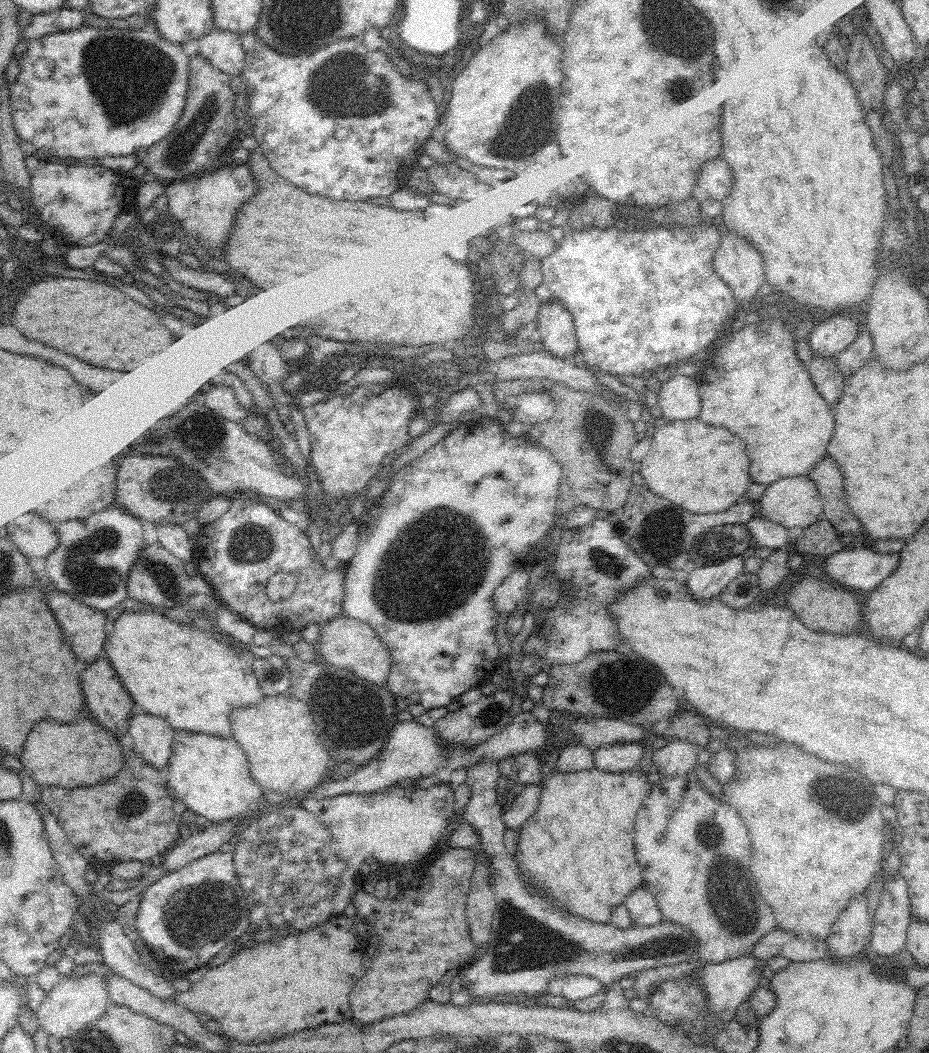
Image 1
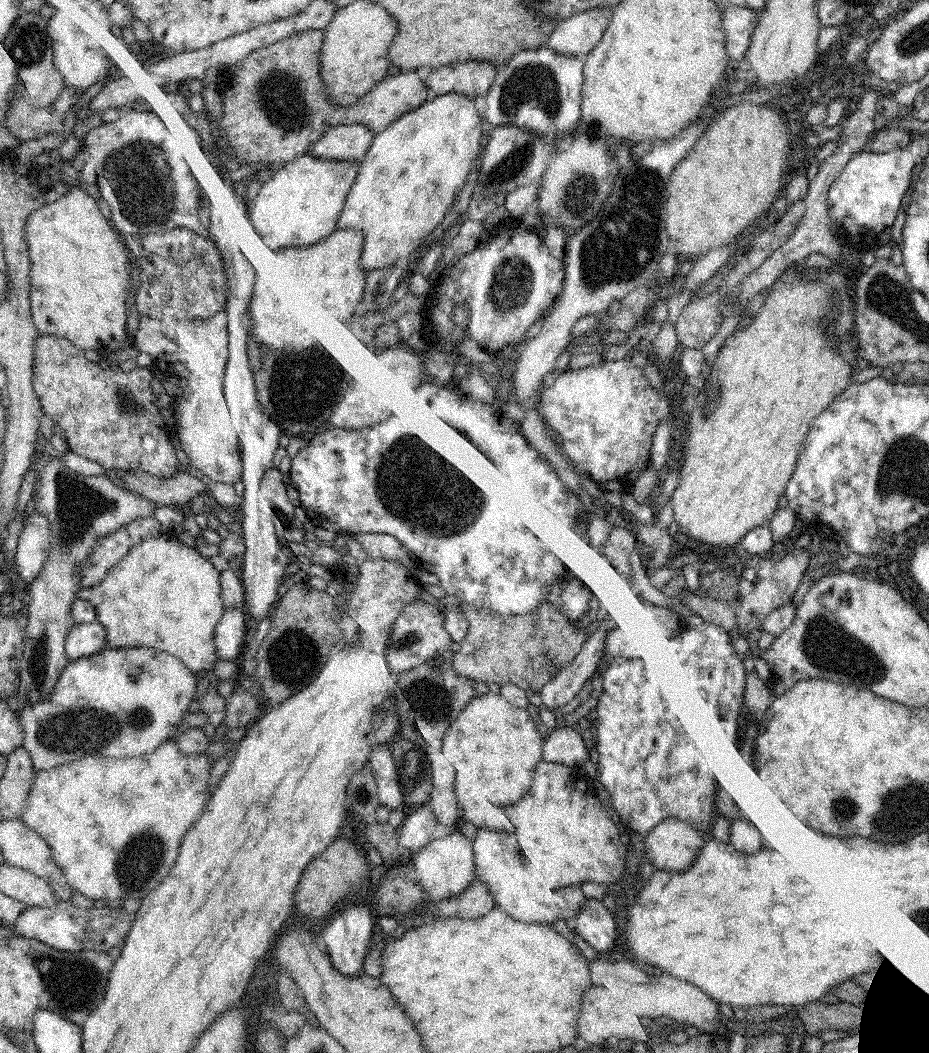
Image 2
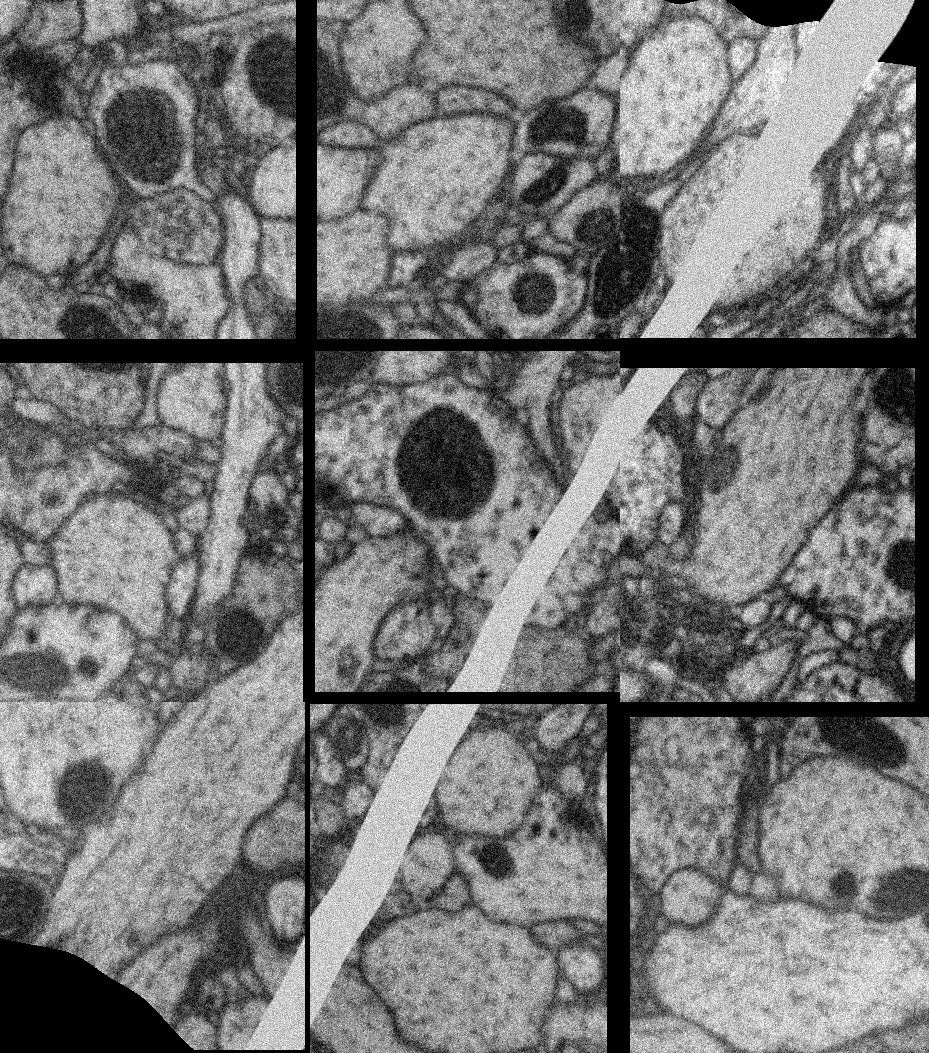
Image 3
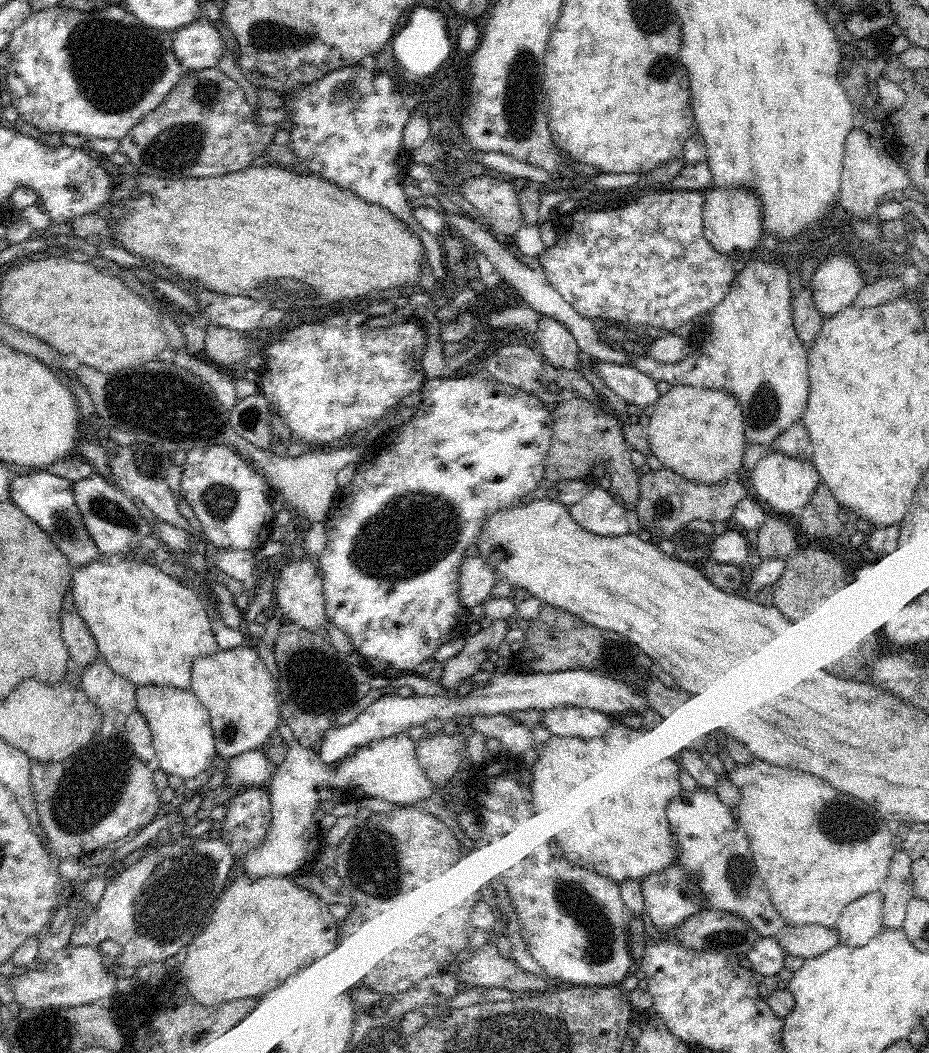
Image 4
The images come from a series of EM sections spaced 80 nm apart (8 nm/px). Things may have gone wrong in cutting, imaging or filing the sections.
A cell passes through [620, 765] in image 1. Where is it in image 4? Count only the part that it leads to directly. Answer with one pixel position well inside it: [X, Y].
[571, 722]

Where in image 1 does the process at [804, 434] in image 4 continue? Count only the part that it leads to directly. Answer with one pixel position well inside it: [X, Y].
[827, 476]

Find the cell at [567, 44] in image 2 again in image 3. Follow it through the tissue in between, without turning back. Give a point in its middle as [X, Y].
[619, 73]

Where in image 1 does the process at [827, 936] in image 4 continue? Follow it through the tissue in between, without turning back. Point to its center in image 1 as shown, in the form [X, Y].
[793, 948]

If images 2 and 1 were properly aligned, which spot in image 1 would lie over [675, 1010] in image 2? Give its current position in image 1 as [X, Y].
[902, 225]

